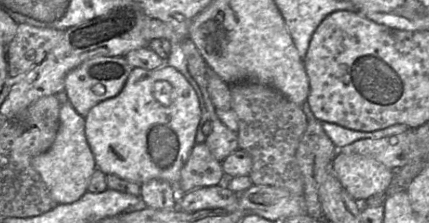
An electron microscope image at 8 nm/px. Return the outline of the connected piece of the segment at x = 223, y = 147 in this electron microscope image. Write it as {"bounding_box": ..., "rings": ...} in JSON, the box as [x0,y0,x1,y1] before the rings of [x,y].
{"bounding_box":[204,97,238,162],"rings":[[[205,97],[205,105],[211,120],[211,131],[204,143],[213,157],[222,162],[230,153],[238,149],[237,133],[227,128],[216,116],[210,97]]]}

